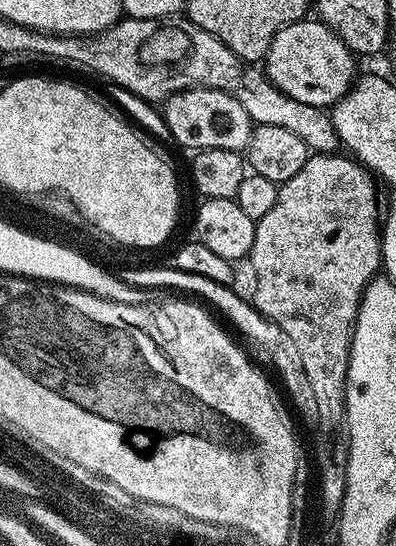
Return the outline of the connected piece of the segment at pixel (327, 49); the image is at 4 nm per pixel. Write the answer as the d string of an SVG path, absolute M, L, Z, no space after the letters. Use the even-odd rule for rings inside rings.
M305 18L274 34L262 67L282 94L290 94L290 98L298 98L298 102L306 102L306 106L328 110L351 88L358 75L356 63L357 57L338 34L331 32L318 18Z

